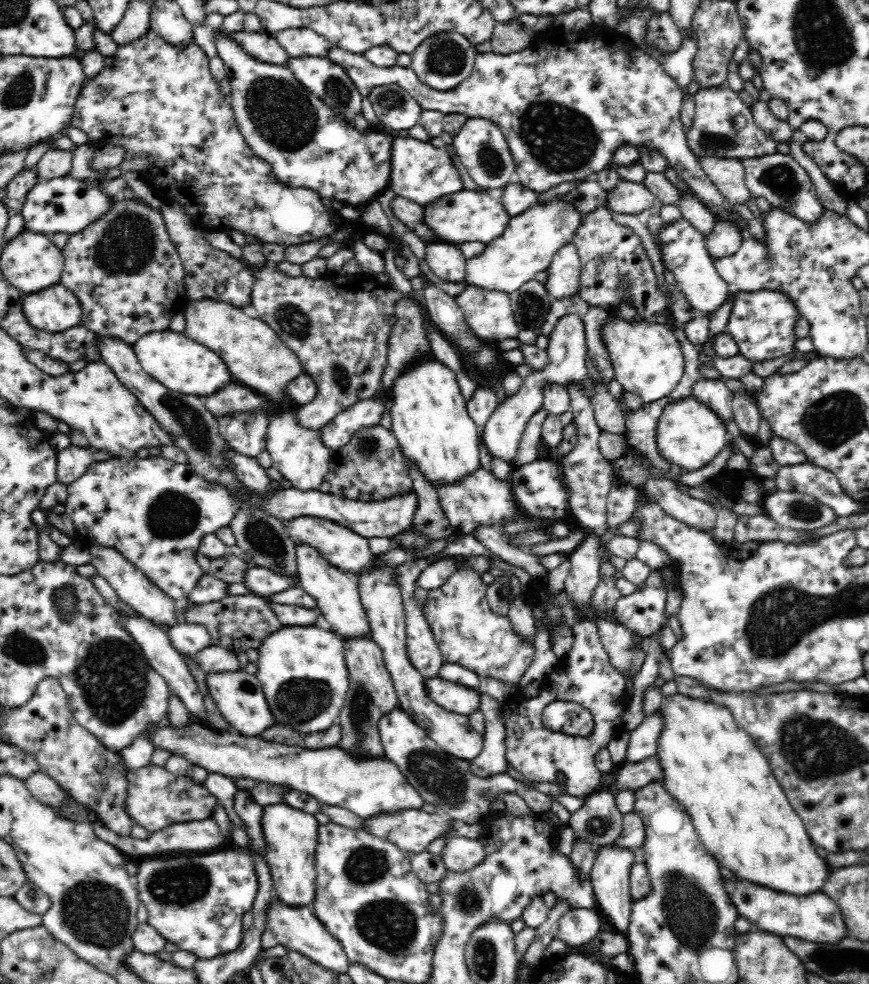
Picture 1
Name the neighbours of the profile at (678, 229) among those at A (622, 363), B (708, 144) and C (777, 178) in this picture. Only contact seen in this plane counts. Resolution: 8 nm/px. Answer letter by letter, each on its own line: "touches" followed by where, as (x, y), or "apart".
A: apart
B: apart
C: apart

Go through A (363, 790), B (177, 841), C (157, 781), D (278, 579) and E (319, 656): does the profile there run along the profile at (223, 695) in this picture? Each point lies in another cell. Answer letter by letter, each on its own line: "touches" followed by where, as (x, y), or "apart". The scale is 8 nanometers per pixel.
A: touches (245, 736)
B: apart
C: apart
D: apart
E: touches (265, 698)

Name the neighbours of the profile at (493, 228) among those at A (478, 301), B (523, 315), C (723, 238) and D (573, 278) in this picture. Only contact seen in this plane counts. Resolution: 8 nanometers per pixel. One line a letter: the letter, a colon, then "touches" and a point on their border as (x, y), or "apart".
A: apart
B: apart
C: apart
D: apart

